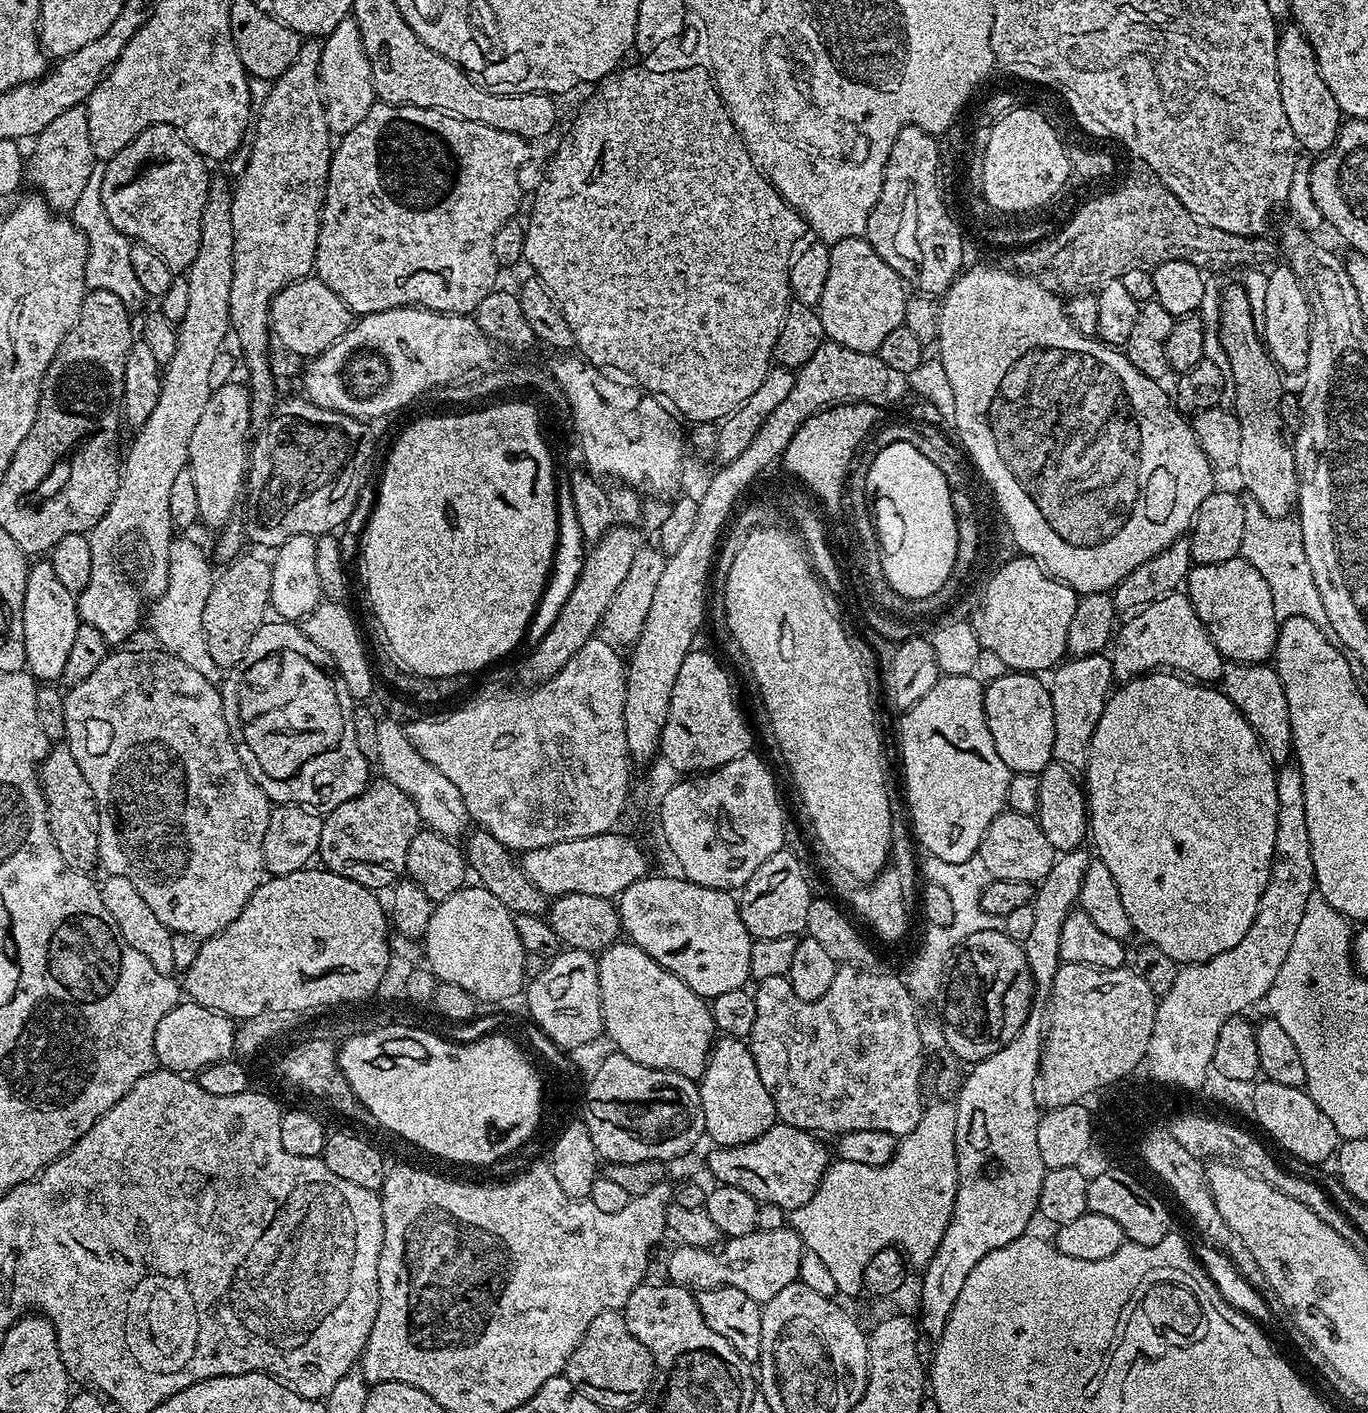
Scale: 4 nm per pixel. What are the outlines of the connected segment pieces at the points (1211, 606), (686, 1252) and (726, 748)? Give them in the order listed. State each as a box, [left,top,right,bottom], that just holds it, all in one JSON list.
[[1186,558,1278,664],[667,1226,805,1302],[659,652,752,774]]

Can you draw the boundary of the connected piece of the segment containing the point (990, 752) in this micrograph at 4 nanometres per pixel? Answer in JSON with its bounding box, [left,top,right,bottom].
[900,676,1012,863]

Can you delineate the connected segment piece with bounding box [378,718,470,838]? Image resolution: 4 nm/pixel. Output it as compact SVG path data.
M387 718L380 720L378 767L380 767L379 775L383 779L394 782L394 786L398 786L398 790L402 790L402 794L406 794L406 798L414 802L421 821L431 831L449 838L460 838L460 835L461 837L465 835L464 827L470 824L470 817L462 794L458 794L458 786L454 786L454 782L450 782L450 778L442 774L442 770L430 766L430 762L426 762L426 758L418 754L418 750L410 742L405 725L397 724L395 720Z

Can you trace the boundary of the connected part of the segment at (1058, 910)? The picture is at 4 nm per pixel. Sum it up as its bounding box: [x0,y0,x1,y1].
[1022,846,1090,989]

